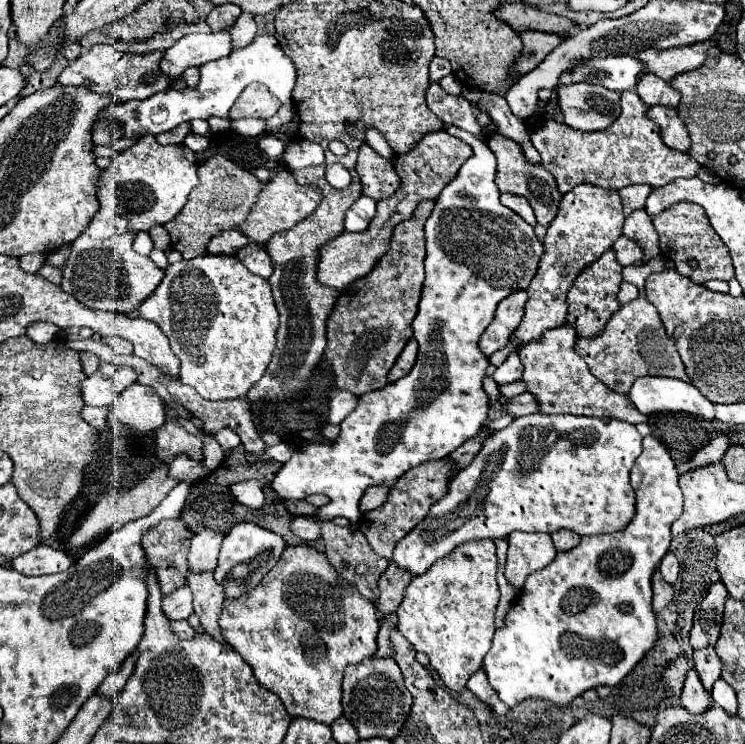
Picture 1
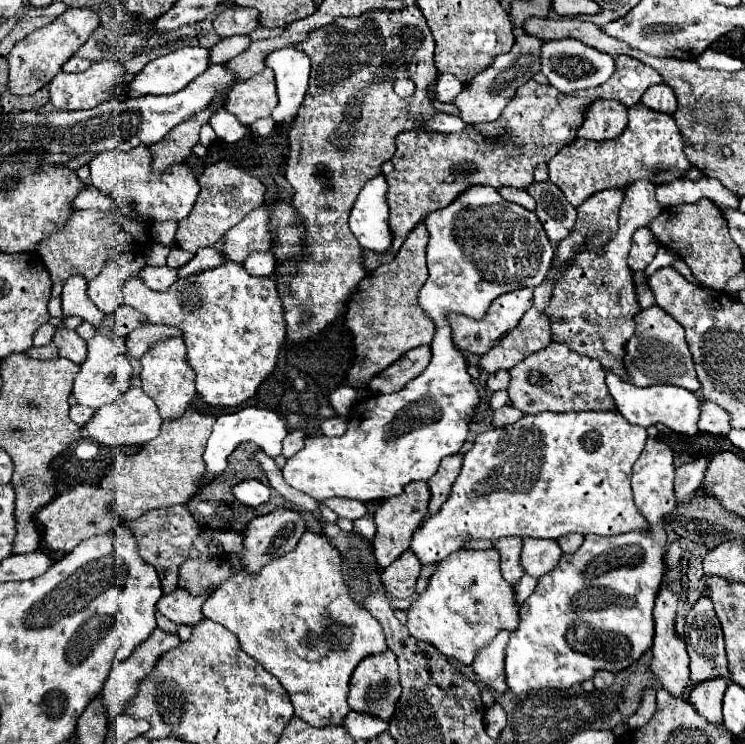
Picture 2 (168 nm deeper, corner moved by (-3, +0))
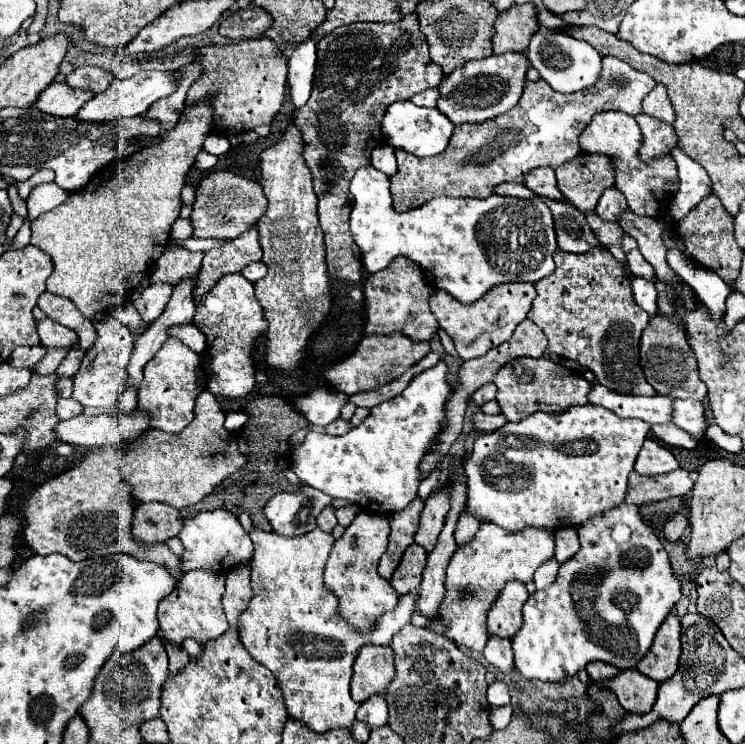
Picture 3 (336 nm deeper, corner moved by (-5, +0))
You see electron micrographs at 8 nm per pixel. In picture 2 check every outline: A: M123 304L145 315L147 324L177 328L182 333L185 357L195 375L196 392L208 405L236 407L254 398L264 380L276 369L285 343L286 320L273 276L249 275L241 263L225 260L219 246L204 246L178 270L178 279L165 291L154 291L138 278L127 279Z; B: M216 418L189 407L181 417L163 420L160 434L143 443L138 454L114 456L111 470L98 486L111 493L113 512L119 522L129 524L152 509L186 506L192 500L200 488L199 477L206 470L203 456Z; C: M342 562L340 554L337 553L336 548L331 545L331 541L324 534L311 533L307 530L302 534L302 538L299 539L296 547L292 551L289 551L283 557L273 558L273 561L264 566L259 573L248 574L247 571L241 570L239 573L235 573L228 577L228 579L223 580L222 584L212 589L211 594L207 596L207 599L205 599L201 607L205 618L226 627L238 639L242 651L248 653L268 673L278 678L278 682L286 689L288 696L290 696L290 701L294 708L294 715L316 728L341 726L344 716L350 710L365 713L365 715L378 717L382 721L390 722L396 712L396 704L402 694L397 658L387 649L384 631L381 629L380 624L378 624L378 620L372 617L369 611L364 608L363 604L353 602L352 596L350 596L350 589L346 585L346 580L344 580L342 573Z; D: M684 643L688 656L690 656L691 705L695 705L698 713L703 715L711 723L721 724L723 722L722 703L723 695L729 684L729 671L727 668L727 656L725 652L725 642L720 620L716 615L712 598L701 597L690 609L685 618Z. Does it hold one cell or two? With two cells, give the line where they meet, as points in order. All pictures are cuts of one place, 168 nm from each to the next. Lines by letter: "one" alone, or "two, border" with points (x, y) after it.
A: two, border (225, 262), (201, 270), (178, 278)
B: one
C: two, border (386, 647), (383, 651), (368, 654), (351, 672), (346, 697), (346, 702), (350, 709)
D: two, border (728, 679), (725, 676), (713, 676), (699, 680), (693, 686)

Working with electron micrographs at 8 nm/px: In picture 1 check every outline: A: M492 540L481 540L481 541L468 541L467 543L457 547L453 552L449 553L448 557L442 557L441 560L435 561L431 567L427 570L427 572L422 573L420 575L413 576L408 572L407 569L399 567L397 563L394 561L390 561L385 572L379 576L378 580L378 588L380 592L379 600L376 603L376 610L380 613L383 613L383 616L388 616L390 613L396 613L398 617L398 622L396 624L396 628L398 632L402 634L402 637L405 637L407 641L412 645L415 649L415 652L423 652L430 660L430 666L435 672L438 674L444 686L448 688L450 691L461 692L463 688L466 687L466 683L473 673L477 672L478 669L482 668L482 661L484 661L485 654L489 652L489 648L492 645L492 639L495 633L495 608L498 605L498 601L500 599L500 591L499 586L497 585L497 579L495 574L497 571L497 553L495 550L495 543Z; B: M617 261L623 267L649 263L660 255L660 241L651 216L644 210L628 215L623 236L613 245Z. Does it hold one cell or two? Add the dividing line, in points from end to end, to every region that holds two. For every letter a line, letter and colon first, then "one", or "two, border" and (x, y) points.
A: two, border (413, 576), (404, 588), (402, 600), (396, 612)
B: two, border (623, 237), (632, 240), (642, 250), (642, 263)

